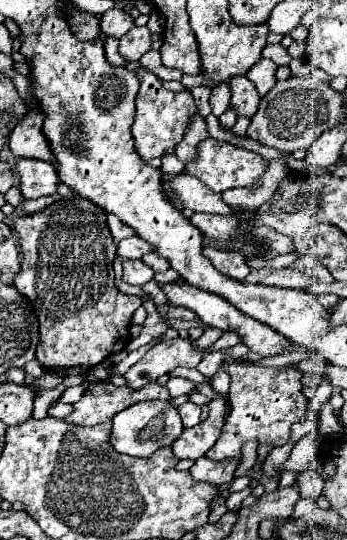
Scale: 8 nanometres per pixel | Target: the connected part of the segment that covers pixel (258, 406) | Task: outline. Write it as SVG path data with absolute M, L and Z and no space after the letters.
M238 358L228 362L226 370L230 374L230 392L228 392L230 414L226 418L218 442L206 452L206 458L240 460L242 444L248 440L258 440L258 444L270 444L272 448L288 444L292 424L306 420L308 398L302 392L302 372L296 366L268 368Z

